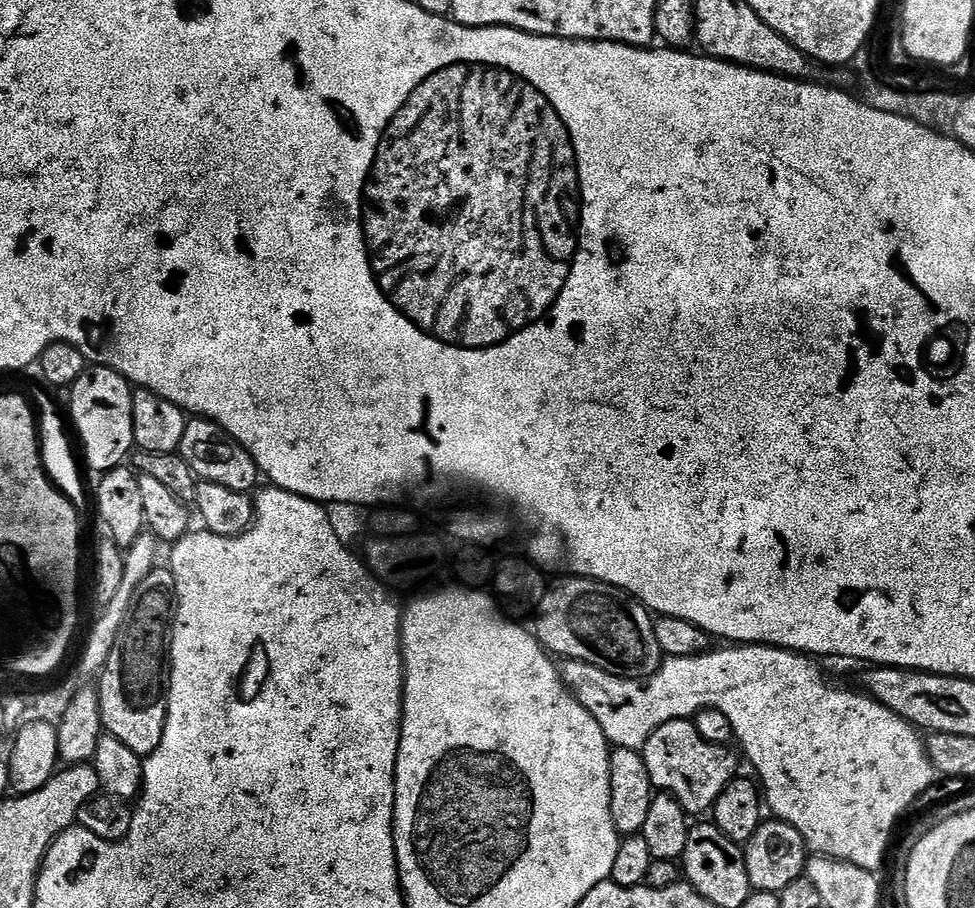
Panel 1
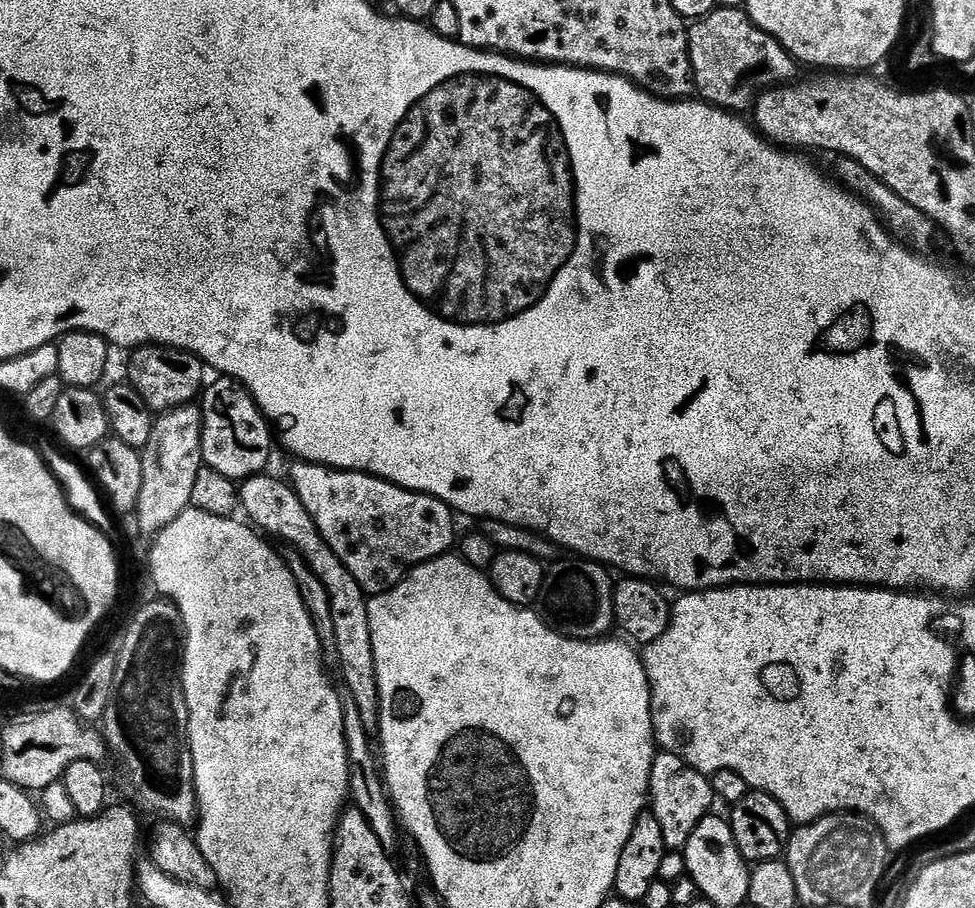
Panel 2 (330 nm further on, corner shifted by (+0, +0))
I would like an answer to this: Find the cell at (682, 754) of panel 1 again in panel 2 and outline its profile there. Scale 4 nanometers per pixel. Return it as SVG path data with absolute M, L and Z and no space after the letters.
M661 751L652 763L648 790L650 811L658 818L658 826L662 826L665 849L682 850L698 822L702 822L704 817L713 811L714 793L711 779L705 773L691 768L681 756Z

